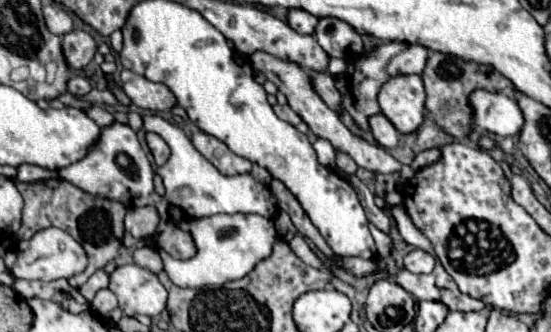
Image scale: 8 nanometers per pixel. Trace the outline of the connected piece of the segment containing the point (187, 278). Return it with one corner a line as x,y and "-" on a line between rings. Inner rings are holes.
212,215
206,219
188,219
186,231
190,231
196,255
188,261
178,261
168,253
160,253
164,261
164,271
170,281
178,287
204,287
216,285
222,287
228,281
246,277
256,263
272,255
274,243
280,239
274,219
266,219
262,215

